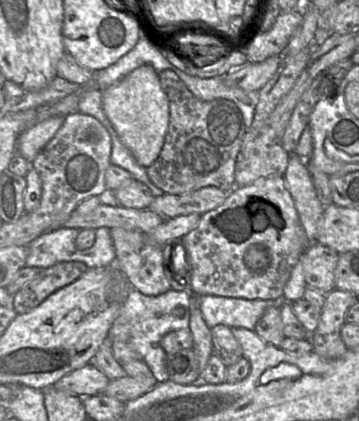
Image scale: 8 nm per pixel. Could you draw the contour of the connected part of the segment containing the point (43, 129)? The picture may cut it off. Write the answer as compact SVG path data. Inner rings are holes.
M53 116L30 125L18 137L17 153L32 163L38 153L54 137L63 122L64 117Z

